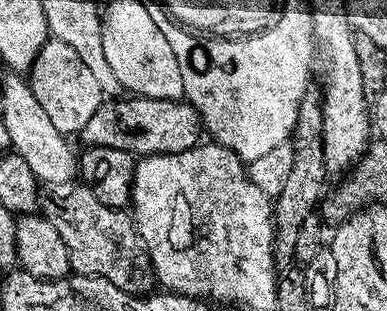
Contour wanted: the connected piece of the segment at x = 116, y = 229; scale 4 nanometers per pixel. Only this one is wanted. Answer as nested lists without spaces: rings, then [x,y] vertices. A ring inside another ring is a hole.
[[[82,183],[72,184],[60,193],[63,194],[56,201],[42,202],[41,213],[57,227],[70,268],[72,265],[72,270],[81,275],[109,279],[113,287],[121,287],[126,293],[150,294],[156,284],[155,275],[151,272],[151,258],[139,240],[134,220],[123,209],[111,209],[101,203],[101,199]]]

